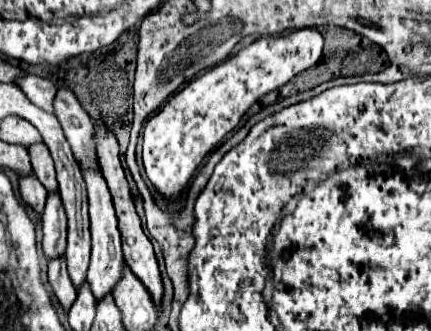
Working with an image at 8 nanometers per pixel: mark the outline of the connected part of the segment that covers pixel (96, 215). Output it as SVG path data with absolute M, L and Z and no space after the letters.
M82 166L82 176L84 176L86 188L88 188L90 232L92 232L92 258L90 258L90 266L88 266L88 282L90 282L90 288L96 296L96 300L100 300L120 280L120 270L122 270L124 258L122 258L122 246L120 246L118 220L116 220L116 214L114 214L112 196L108 192L104 176L100 174L98 168L92 168L92 166Z

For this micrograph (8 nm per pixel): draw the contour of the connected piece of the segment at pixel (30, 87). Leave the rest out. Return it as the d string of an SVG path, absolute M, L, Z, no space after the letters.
M24 74L18 80L18 86L24 90L24 94L28 96L28 100L36 106L40 106L42 110L54 112L52 110L52 98L56 94L56 86L54 82L50 82L48 78L40 78L34 74Z

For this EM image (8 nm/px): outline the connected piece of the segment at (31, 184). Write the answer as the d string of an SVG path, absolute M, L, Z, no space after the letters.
M34 172L26 174L24 178L20 176L20 196L26 204L30 204L38 214L42 214L42 208L44 208L44 202L46 202L46 196L48 196L48 190L44 188L44 184L36 178Z

